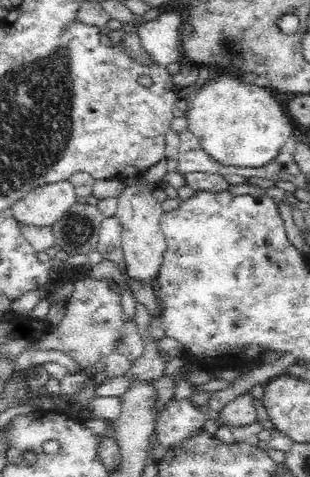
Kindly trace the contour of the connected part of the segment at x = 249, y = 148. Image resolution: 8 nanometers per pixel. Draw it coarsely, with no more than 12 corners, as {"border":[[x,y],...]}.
{"border":[[220,74],[184,118],[224,166],[276,158],[294,121],[266,88]]}

